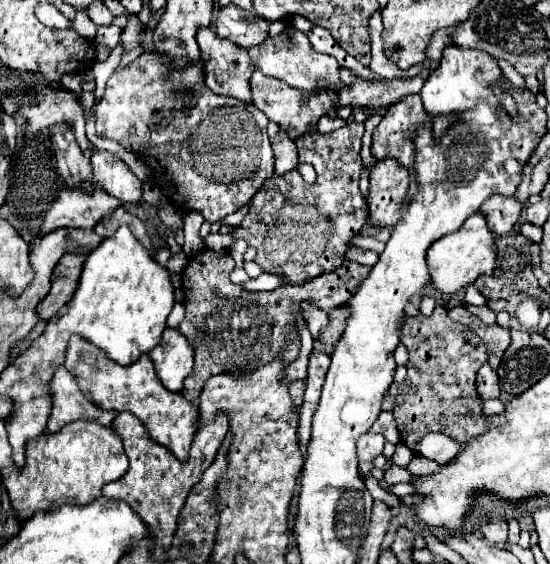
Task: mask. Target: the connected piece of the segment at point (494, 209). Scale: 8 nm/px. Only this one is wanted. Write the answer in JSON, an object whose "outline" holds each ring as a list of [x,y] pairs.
{"outline":[[[492,195],[490,199],[484,201],[482,211],[490,217],[490,229],[494,229],[496,235],[506,235],[518,223],[522,203],[514,195],[510,197]]]}

